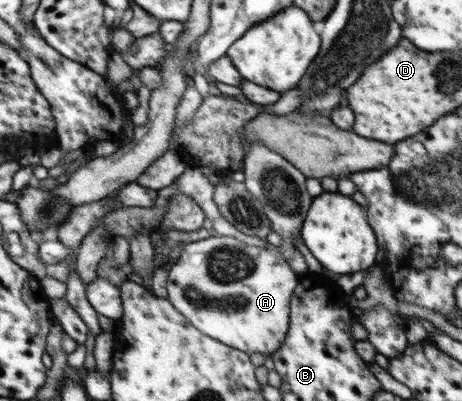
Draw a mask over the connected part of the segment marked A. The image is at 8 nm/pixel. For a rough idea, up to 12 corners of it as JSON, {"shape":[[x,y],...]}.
{"shape":[[185,244],[168,299],[203,335],[271,356],[298,275],[277,248]]}

